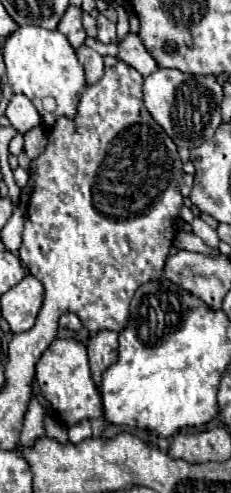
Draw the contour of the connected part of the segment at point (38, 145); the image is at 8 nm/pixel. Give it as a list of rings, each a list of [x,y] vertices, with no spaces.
[[[36,126],[24,134],[24,152],[28,154],[28,158],[38,158],[44,152],[46,142],[48,142],[48,130]]]

